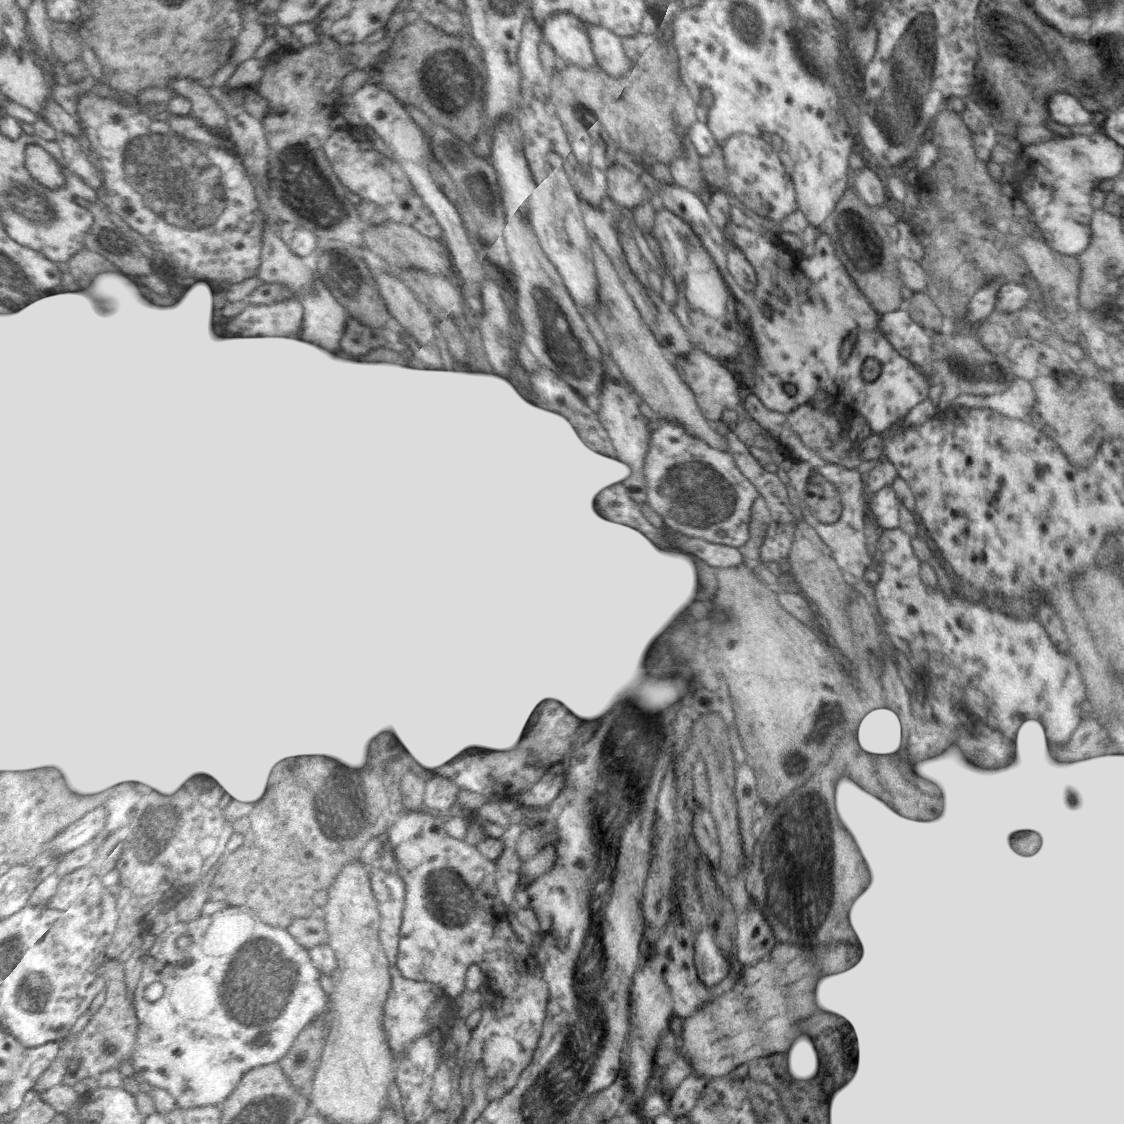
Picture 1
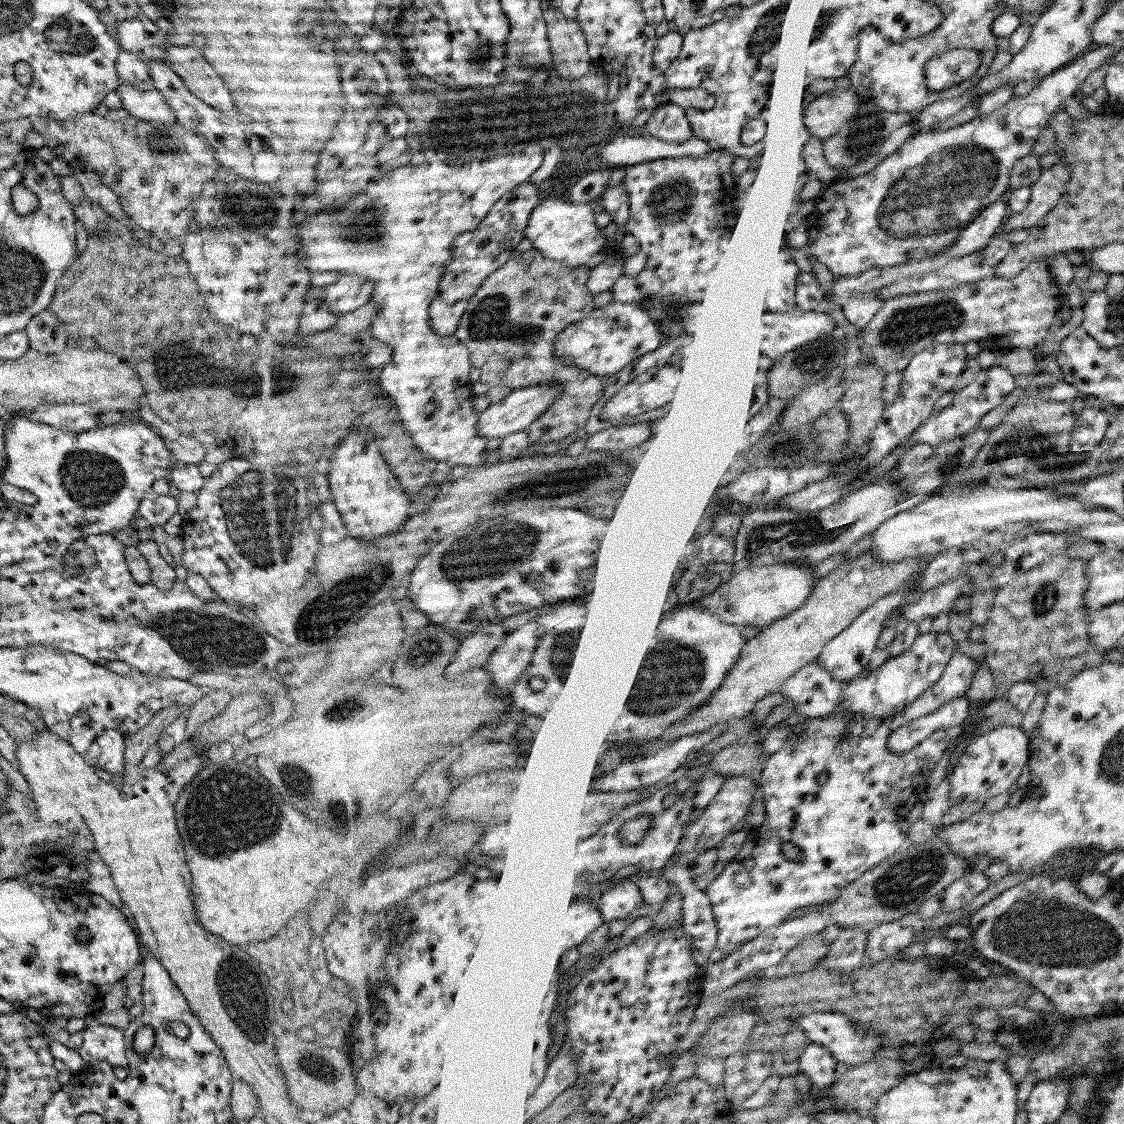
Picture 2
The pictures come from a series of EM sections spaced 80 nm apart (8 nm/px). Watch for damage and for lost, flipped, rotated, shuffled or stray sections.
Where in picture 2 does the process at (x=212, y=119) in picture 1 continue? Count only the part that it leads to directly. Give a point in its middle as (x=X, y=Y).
(x=1050, y=185)

